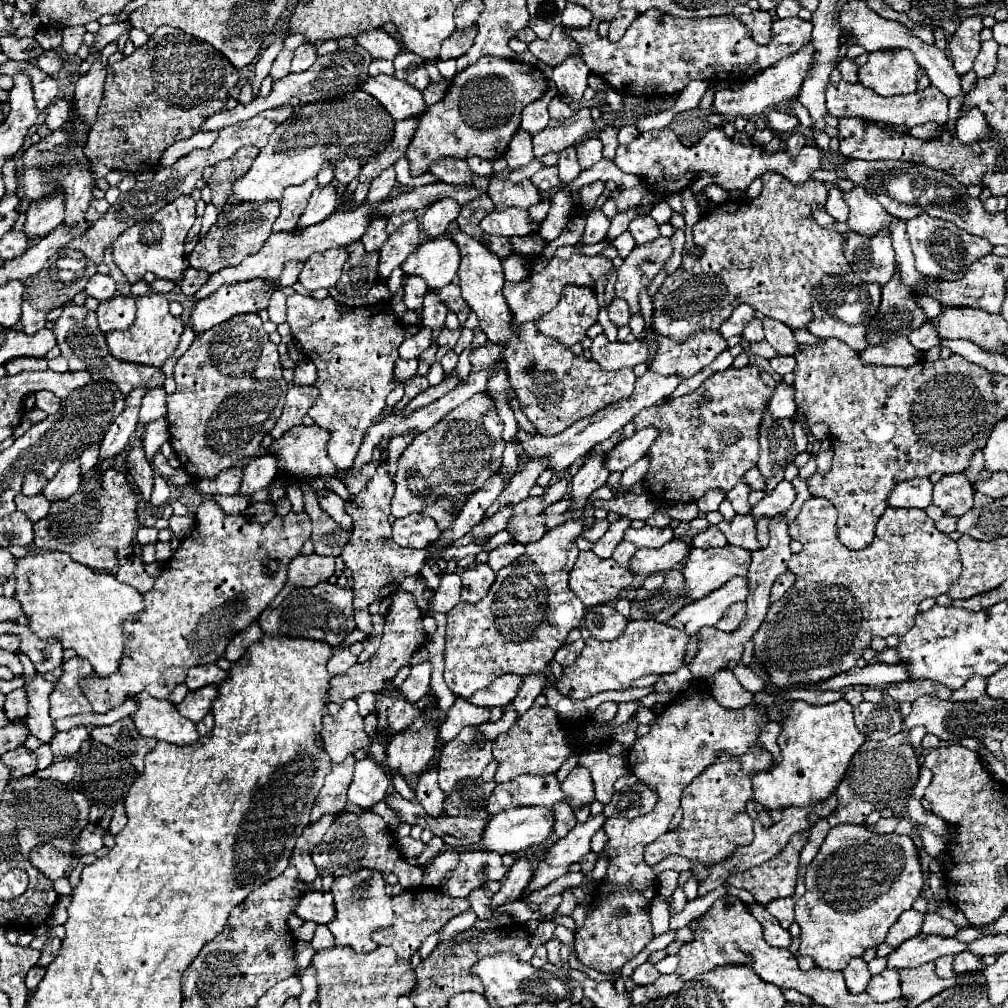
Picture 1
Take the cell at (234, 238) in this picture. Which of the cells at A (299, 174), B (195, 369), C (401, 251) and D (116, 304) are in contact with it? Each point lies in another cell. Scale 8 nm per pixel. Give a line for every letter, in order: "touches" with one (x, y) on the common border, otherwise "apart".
A: touches (250, 202)
B: apart
C: apart
D: apart

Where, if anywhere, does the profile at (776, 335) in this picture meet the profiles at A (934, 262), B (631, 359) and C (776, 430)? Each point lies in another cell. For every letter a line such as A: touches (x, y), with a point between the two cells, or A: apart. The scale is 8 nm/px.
A: apart
B: apart
C: apart

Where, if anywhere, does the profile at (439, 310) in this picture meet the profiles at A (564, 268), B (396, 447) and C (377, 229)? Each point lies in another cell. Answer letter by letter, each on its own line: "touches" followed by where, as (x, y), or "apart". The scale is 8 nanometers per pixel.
A: apart
B: apart
C: apart

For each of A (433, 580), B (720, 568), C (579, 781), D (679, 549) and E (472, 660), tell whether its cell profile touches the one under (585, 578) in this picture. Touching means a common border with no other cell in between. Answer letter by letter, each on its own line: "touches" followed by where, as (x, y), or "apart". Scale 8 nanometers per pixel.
A: apart
B: apart
C: apart
D: touches (631, 572)
E: touches (569, 585)

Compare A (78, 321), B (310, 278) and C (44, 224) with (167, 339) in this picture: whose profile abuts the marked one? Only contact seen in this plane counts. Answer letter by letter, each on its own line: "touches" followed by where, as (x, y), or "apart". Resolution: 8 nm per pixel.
A: touches (135, 362)
B: apart
C: apart

